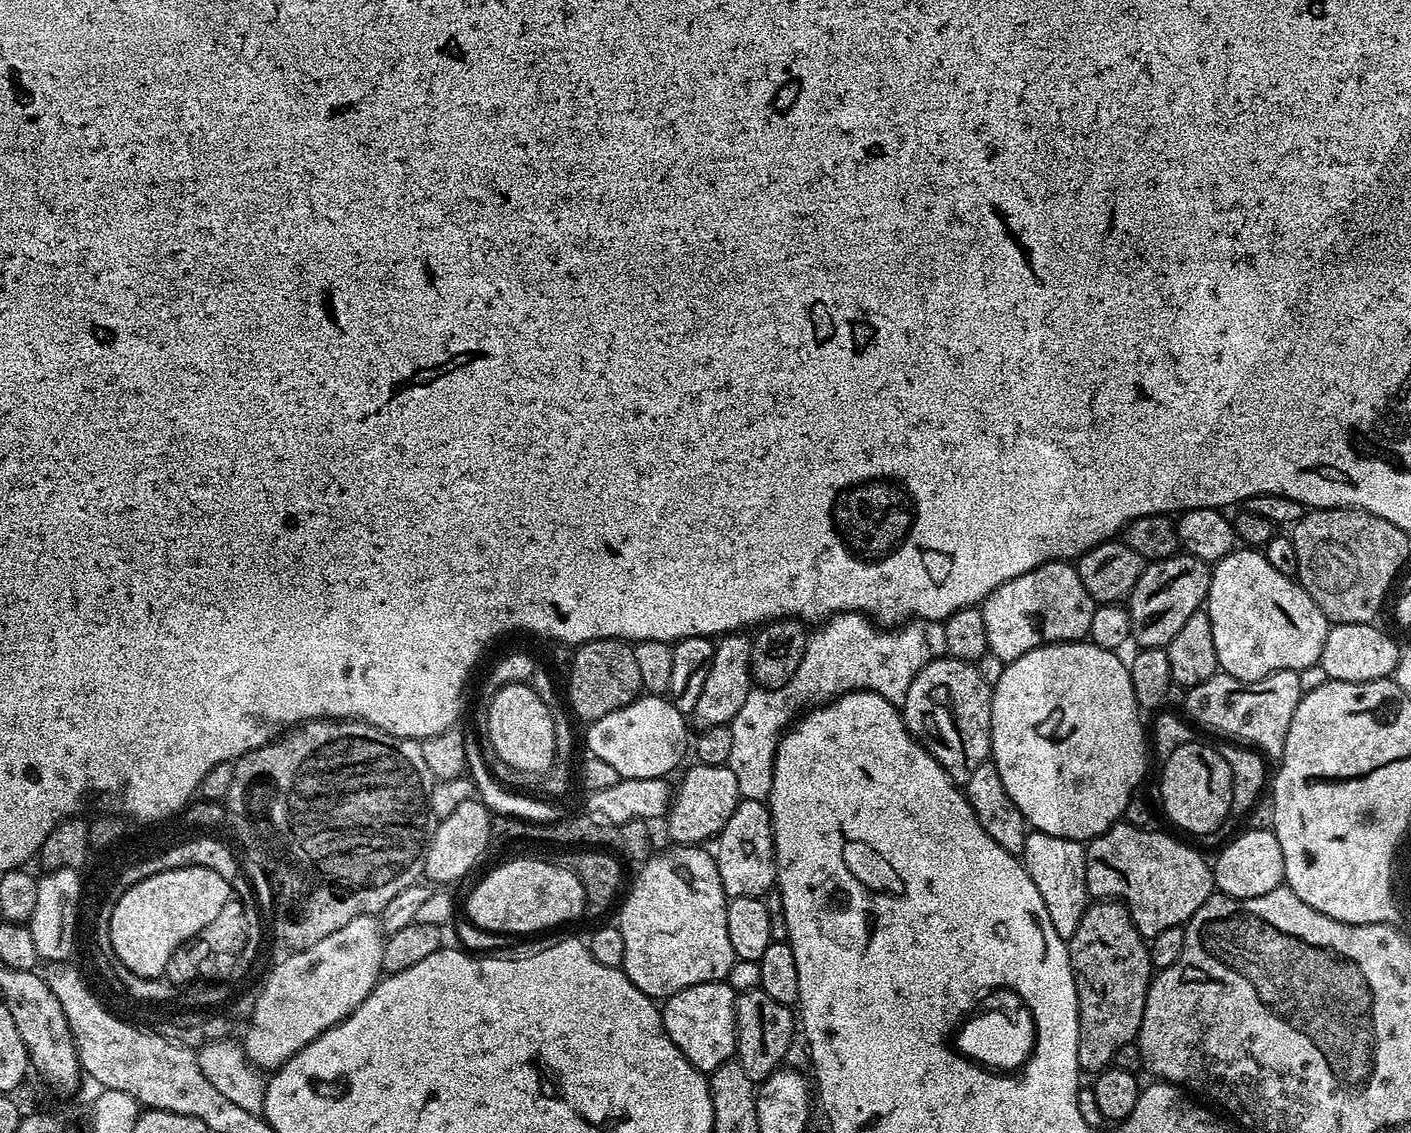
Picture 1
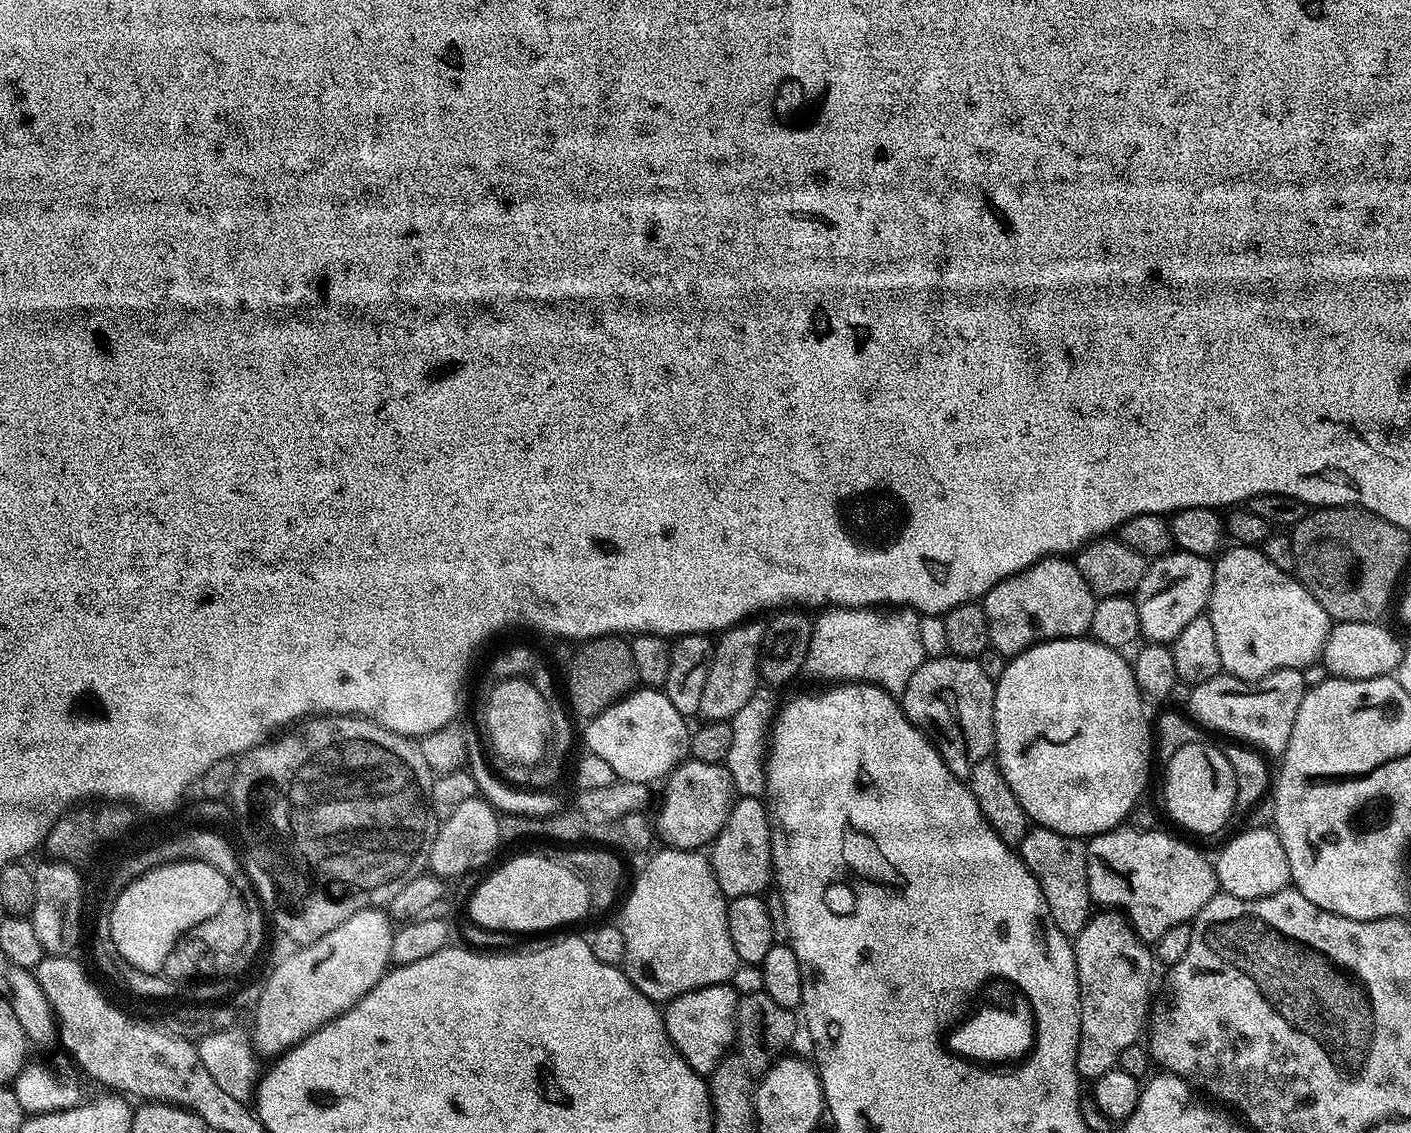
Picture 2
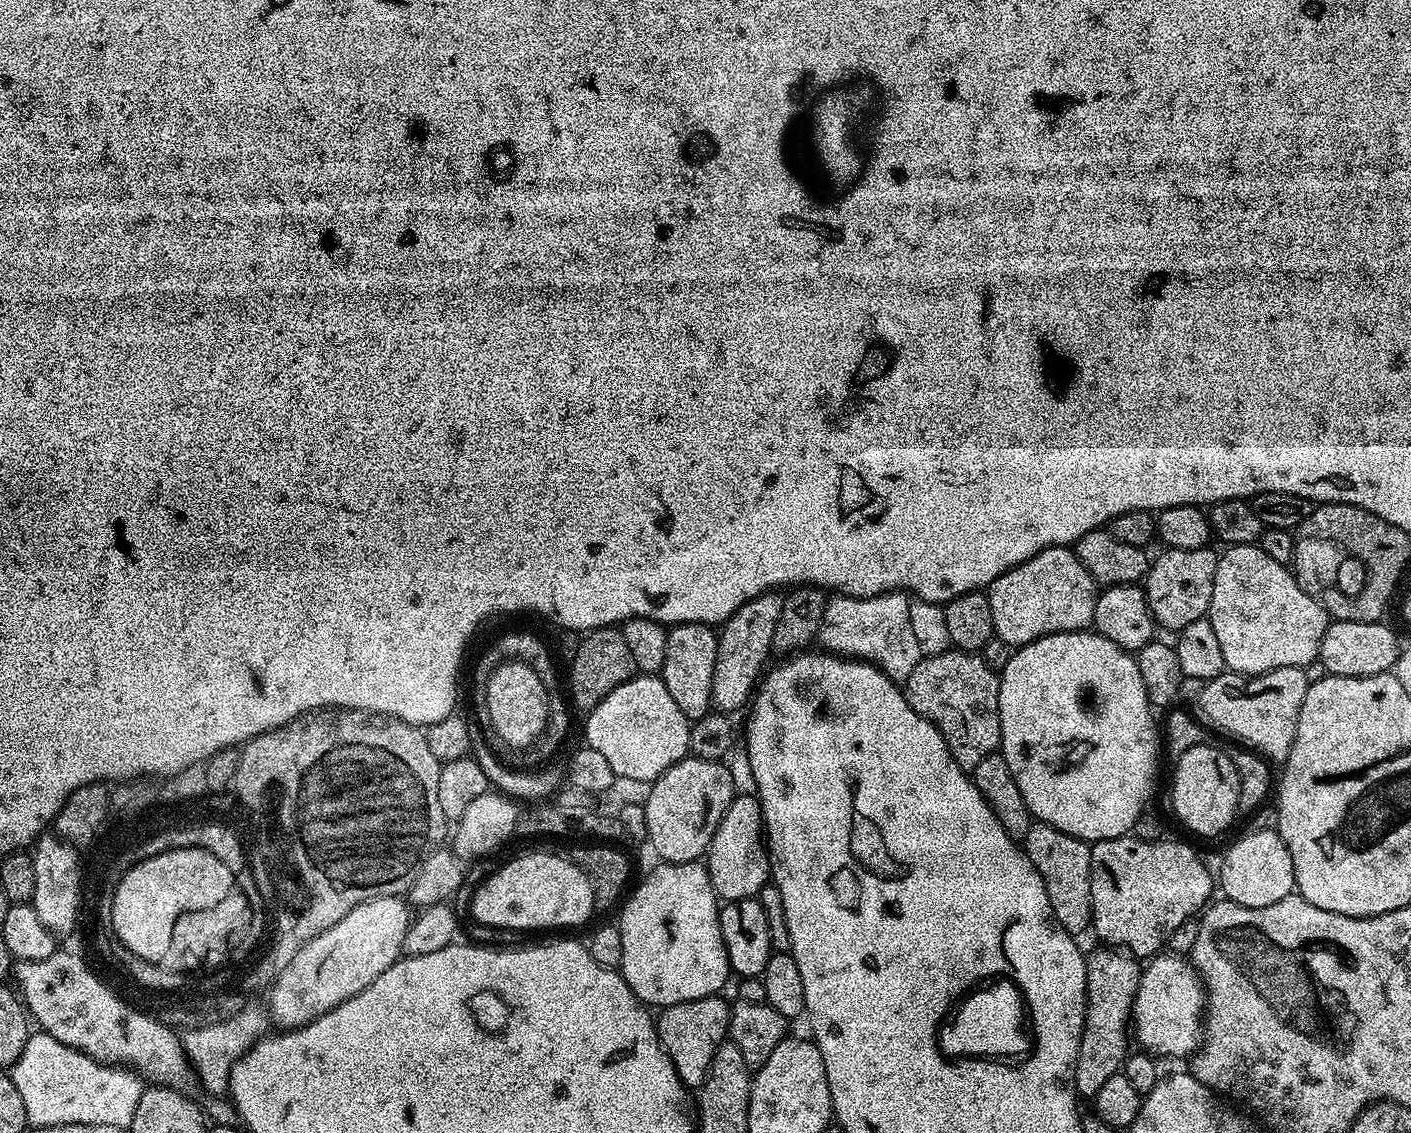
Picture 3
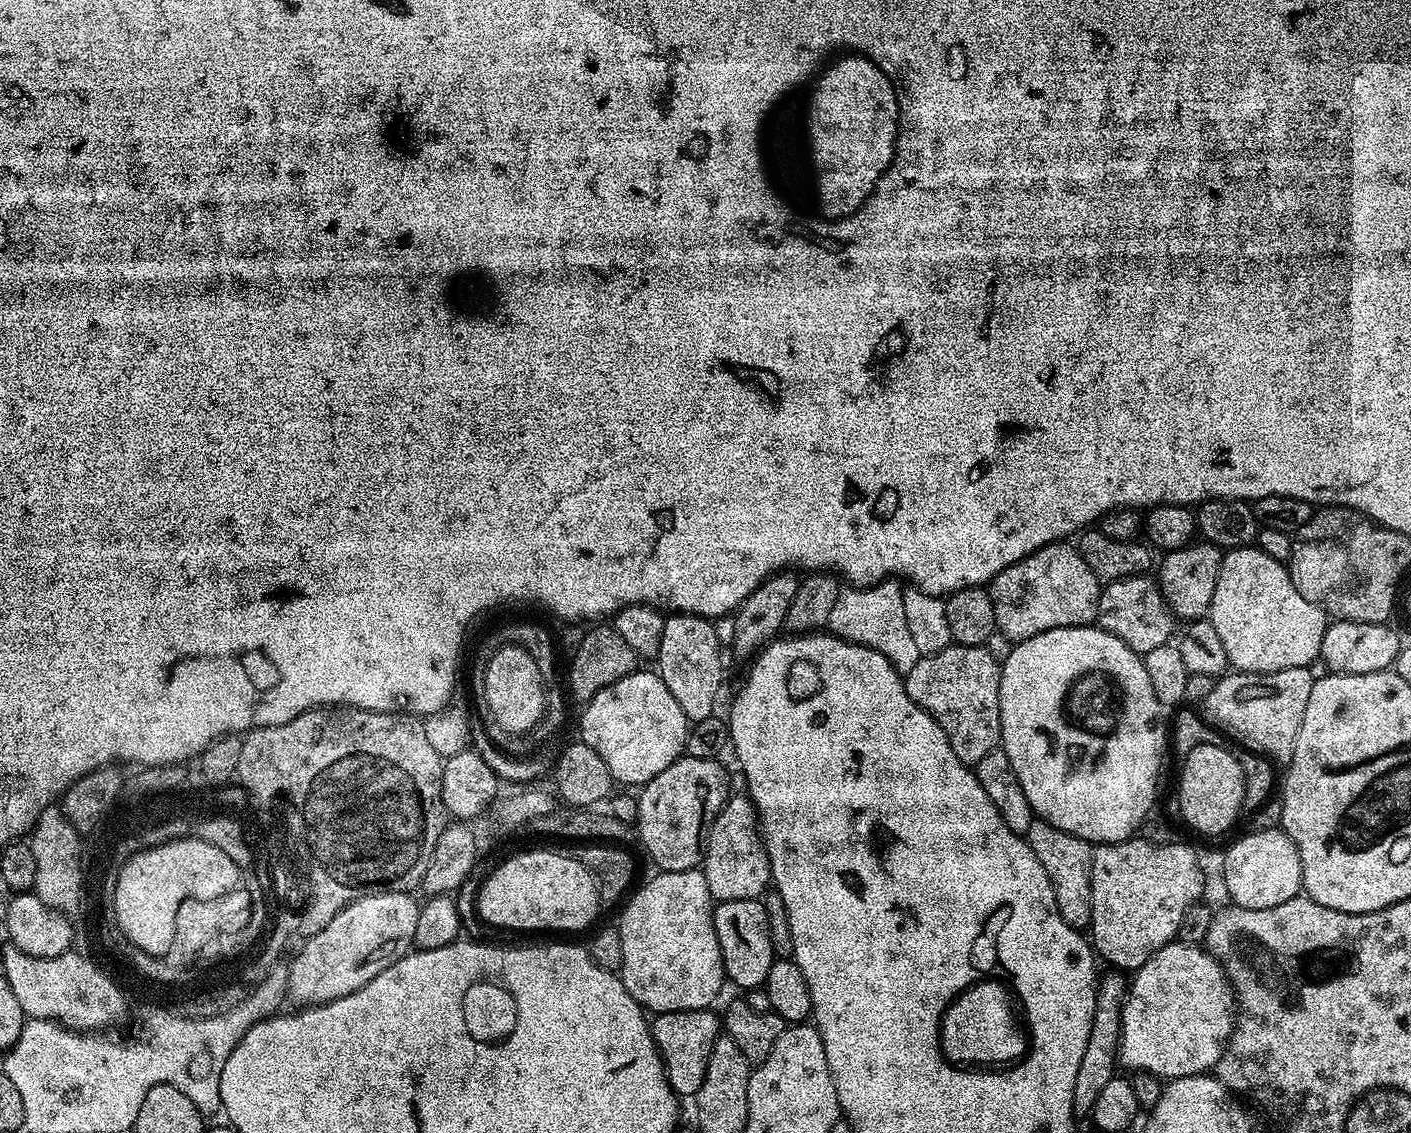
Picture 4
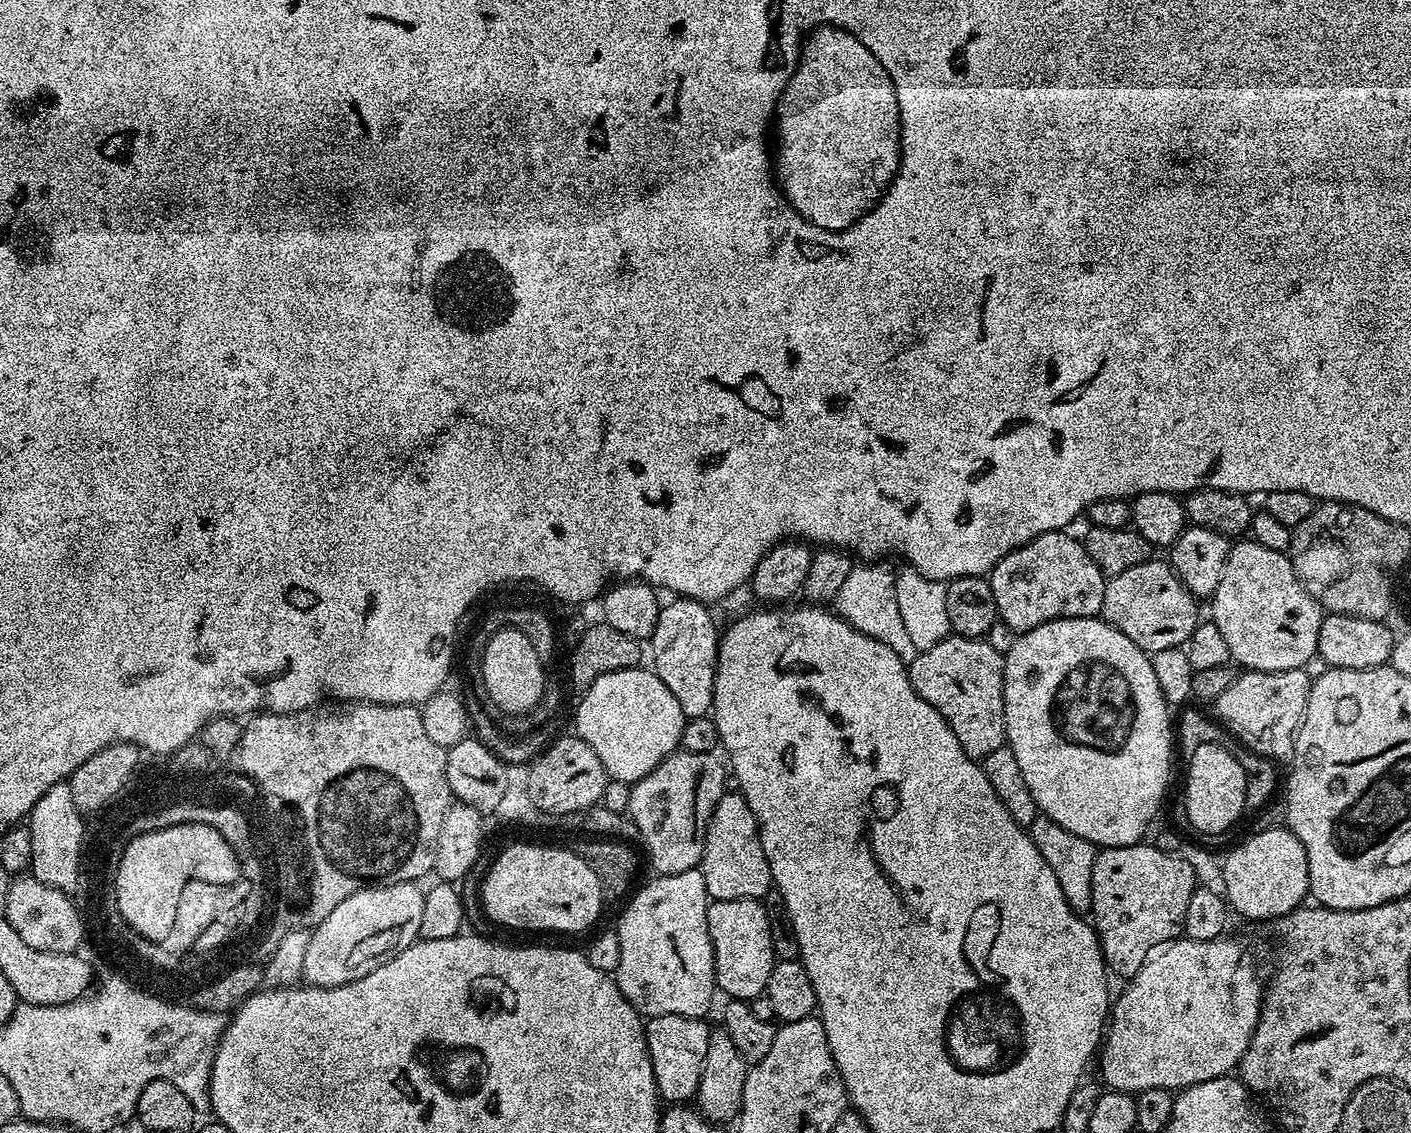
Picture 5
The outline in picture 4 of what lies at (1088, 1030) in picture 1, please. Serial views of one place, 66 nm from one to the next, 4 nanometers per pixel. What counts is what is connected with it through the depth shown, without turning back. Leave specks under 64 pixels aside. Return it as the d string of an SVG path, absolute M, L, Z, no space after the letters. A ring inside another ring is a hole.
M1109 971L1109 976L1101 975L1096 989L1096 1010L1094 1026L1090 1028L1090 1042L1086 1042L1086 1050L1082 1054L1082 1066L1078 1066L1078 1078L1074 1086L1074 1102L1072 1111L1077 1117L1087 1117L1092 1111L1094 1102L1098 1102L1098 1094L1118 1075L1118 1053L1120 1050L1120 1012L1124 1008L1124 997L1129 981L1123 980L1121 973Z

